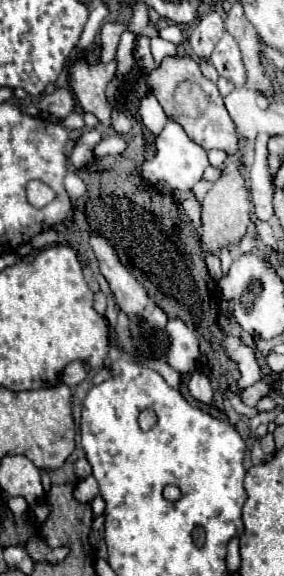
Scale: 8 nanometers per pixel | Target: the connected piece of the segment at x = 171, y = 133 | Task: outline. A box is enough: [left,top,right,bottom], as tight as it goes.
[141,118,209,190]

